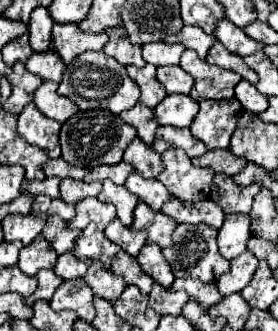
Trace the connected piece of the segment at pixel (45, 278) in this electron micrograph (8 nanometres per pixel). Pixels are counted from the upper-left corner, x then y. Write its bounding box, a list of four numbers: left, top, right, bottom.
[26,270,62,306]

